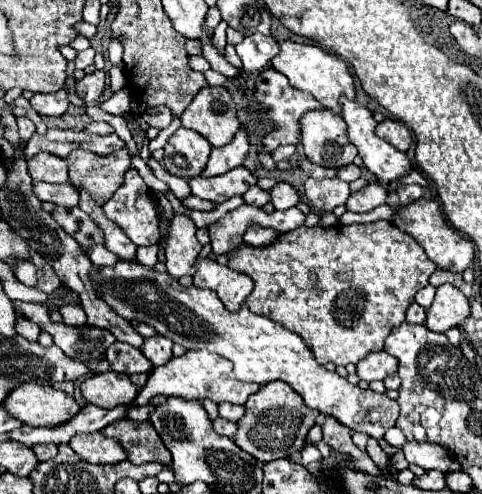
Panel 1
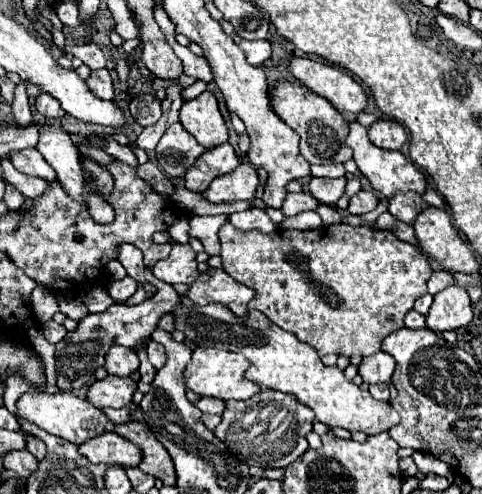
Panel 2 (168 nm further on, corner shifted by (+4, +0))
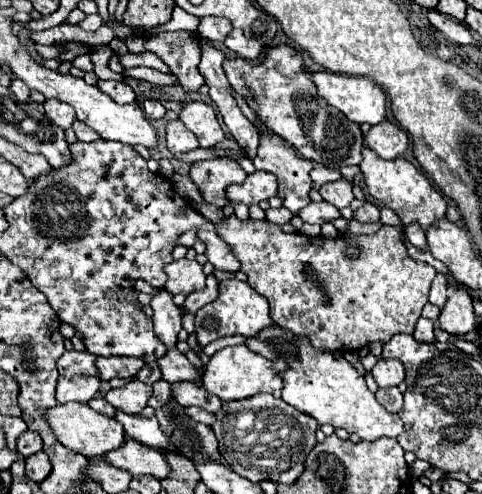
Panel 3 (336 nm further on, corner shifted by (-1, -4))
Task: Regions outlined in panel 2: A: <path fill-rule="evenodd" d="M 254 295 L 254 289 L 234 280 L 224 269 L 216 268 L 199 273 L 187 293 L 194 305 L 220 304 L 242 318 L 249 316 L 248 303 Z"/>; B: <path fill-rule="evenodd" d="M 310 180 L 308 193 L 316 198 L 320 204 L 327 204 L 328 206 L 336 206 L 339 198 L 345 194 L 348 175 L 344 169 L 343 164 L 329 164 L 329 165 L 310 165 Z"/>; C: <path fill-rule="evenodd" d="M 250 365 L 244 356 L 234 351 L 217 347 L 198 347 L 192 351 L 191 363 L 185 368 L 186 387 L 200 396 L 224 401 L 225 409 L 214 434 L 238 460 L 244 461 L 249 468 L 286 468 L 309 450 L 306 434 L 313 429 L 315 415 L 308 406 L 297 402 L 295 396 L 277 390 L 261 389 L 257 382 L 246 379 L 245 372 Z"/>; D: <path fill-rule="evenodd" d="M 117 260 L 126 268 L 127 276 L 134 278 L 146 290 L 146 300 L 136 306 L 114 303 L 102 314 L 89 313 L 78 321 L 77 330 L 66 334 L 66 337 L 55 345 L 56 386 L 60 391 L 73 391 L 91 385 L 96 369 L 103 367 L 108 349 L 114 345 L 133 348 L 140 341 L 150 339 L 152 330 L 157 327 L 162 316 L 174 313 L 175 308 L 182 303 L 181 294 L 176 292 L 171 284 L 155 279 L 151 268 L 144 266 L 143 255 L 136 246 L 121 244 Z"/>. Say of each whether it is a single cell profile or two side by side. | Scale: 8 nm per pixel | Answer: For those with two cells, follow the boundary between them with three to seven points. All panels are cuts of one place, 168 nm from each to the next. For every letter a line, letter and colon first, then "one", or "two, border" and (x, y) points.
A: one
B: two, border (347, 176), (336, 178), (312, 177)
C: two, border (261, 390), (246, 399), (227, 399), (224, 402)
D: two, border (145, 266), (143, 268), (143, 276), (156, 288), (154, 295), (146, 299)

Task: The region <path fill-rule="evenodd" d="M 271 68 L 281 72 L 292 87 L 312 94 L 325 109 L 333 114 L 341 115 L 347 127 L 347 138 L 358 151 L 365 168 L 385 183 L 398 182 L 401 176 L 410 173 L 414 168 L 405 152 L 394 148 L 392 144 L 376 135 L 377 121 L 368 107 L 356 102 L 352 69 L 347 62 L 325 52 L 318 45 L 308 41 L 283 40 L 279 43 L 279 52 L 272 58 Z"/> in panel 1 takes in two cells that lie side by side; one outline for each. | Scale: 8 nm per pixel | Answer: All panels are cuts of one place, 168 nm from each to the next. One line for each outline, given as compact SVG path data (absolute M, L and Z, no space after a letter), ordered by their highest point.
M283 40L279 43L279 52L272 58L271 68L281 72L288 79L292 87L302 92L312 94L325 109L331 110L333 114L341 115L339 98L346 95L348 99L355 100L355 87L352 69L347 62L325 52L318 45L308 41Z
M346 95L339 98L341 107L341 118L347 127L347 138L358 151L358 157L362 158L365 168L373 173L380 181L385 183L398 182L401 176L410 173L414 168L407 158L405 152L394 148L392 144L376 135L377 121L368 107L359 104L356 100L350 100Z

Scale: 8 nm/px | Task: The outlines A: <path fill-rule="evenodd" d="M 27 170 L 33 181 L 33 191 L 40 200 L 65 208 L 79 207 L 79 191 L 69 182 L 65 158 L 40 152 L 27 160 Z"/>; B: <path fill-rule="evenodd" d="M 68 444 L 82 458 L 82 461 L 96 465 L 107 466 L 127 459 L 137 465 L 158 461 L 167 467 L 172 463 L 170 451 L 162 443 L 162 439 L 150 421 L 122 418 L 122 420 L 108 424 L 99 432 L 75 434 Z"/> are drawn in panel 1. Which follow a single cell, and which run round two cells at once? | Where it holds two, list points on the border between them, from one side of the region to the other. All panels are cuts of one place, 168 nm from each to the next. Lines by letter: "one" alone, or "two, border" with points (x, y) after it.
A: two, border (33, 181), (47, 181), (49, 183), (68, 181)
B: two, border (99, 432), (107, 437), (111, 437), (121, 447), (127, 458)

